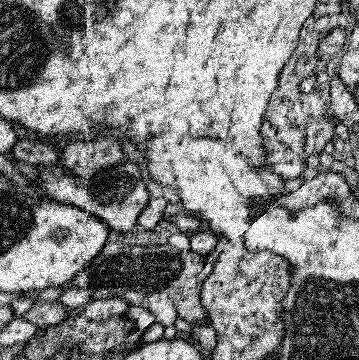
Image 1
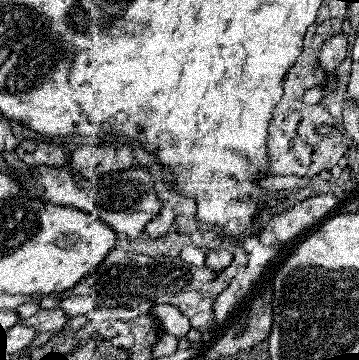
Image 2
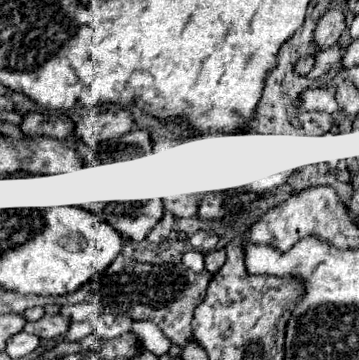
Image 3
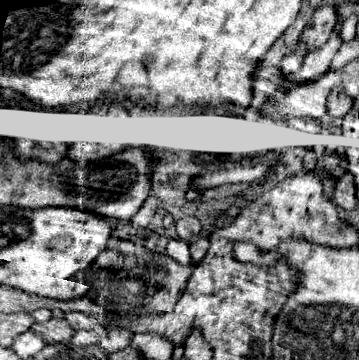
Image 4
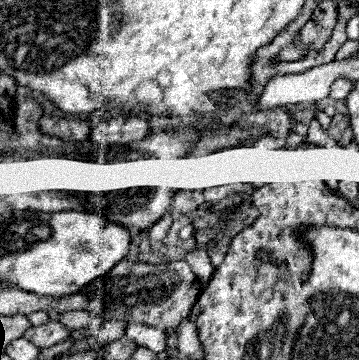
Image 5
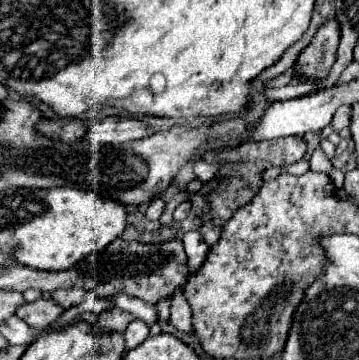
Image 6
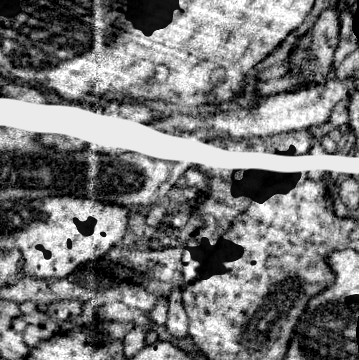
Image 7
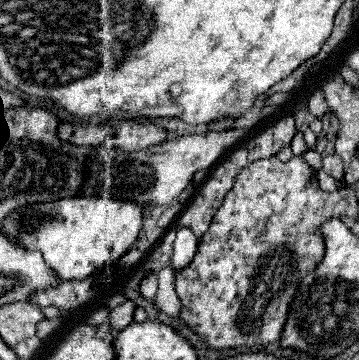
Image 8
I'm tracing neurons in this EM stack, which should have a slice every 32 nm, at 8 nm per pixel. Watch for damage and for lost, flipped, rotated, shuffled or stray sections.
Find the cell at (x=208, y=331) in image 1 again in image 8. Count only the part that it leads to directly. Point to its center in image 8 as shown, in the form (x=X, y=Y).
(x=169, y=304)

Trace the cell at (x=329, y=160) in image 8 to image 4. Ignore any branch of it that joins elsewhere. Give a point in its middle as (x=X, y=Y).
(x=345, y=195)

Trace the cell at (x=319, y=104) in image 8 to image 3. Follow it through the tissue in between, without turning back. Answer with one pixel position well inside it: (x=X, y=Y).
(x=350, y=99)

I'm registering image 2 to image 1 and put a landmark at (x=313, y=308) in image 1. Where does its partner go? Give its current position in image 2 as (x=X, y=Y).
(x=299, y=293)

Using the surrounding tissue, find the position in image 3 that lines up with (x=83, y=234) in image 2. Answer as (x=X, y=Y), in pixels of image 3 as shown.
(x=88, y=237)

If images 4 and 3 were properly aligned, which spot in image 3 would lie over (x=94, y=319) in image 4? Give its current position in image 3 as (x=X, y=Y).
(x=89, y=309)

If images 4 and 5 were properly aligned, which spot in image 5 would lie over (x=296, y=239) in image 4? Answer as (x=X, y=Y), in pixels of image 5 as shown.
(x=301, y=221)

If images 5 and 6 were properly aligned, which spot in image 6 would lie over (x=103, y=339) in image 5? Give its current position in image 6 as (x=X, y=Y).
(x=98, y=313)

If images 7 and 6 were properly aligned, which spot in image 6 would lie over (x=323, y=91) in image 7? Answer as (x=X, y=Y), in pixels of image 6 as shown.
(x=321, y=99)

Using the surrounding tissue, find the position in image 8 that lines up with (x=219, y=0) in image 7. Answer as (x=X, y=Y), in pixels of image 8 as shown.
(x=233, y=22)

